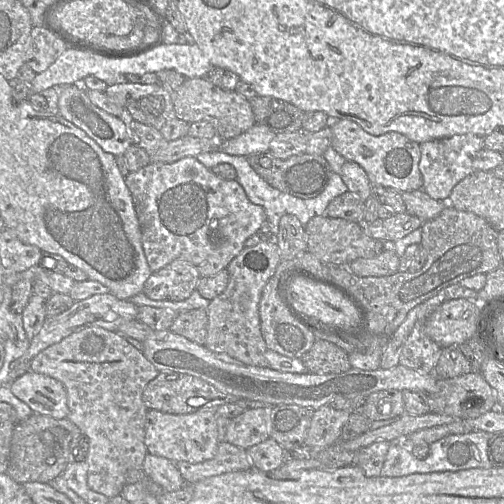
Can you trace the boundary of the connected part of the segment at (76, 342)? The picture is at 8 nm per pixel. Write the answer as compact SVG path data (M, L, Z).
M100 327L81 329L42 350L32 359L30 370L52 377L64 385L69 408L67 418L81 430L89 443L86 457L89 488L109 499L121 494L127 474L142 469L148 454L144 444L148 408L143 403L142 393L159 371L125 336Z

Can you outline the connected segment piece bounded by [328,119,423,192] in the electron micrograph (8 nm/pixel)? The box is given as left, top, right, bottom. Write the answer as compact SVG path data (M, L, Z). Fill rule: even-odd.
M332 120L328 125L333 132L331 146L346 160L358 163L366 172L373 186L383 186L399 192L423 188L419 170L420 144L400 132L387 132L374 136L352 120Z

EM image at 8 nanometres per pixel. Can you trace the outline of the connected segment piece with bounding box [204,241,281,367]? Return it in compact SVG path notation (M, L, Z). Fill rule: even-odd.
M261 241L257 245L244 247L227 266L229 282L224 291L210 300L206 309L208 316L208 330L205 346L214 352L226 353L246 365L268 367L265 351L268 349L260 329L259 302L262 290L281 261L277 244Z

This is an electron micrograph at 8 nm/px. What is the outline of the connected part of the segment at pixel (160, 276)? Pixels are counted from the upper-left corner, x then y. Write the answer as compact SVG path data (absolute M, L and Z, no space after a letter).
M175 259L165 267L152 272L143 292L152 300L182 301L196 289L200 274L187 260Z

